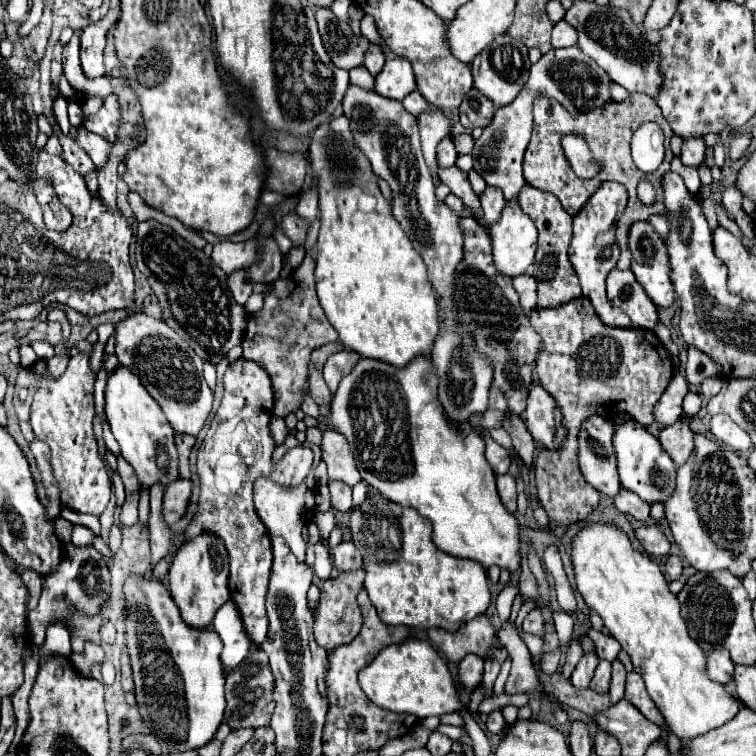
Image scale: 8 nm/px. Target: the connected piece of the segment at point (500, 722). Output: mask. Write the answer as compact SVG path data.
M496 709L496 711L492 711L492 713L488 715L486 727L488 727L490 733L502 733L502 729L506 727L506 719L504 719L504 715L502 715L502 709Z

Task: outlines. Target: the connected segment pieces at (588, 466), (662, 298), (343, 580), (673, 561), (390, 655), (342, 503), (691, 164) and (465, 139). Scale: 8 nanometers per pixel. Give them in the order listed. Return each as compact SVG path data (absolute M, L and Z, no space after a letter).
M590 415L578 433L580 471L592 487L608 497L614 497L620 491L612 433L614 423L600 415Z
M640 221L630 227L628 245L634 255L630 269L636 281L658 307L670 307L676 295L668 277L668 255L664 253L664 239L650 227L650 223Z
M364 569L356 573L338 575L336 579L334 577L326 579L324 585L320 587L320 601L318 601L316 615L314 615L314 637L316 637L316 643L324 647L326 651L334 651L338 645L352 641L352 637L360 633L362 615L356 603L356 595L360 593L362 583L364 583Z
M670 555L670 557L666 559L666 573L668 573L668 577L670 577L672 581L676 581L676 579L682 577L682 571L684 571L682 559L680 559L678 555Z
M406 639L402 643L384 647L364 669L360 669L358 681L372 703L394 713L412 713L424 719L432 715L440 717L444 713L464 711L444 659L428 641L422 639Z
M342 481L330 483L330 495L332 495L332 507L338 511L348 511L352 507L352 491Z
M700 139L700 141L684 141L680 159L682 159L684 167L698 169L698 165L704 161L704 139Z
M456 133L456 135L450 135L450 137L452 137L458 153L470 153L472 151L472 147L474 147L472 135L468 135L468 133Z

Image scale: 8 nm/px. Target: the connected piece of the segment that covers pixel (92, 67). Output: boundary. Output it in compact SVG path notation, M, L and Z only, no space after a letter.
M114 3L110 9L112 13L108 13L104 19L100 19L94 25L88 25L80 35L80 59L82 59L84 75L88 79L96 79L104 75L102 55L104 55L104 45L106 45L106 33L116 23L120 5L116 7Z

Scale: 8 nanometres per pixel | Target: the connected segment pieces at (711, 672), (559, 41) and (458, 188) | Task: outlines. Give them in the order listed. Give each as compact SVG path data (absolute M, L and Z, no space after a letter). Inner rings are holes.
M712 651L708 653L708 659L706 659L706 673L712 681L716 683L728 683L732 681L732 659L728 657L728 653L724 651Z
M564 19L558 21L552 29L552 47L570 47L576 45L576 29L572 29L572 25L568 25Z
M458 167L438 169L438 175L440 175L442 183L448 185L450 191L464 201L464 205L470 209L472 215L480 209L480 199L478 199L478 195L474 193L474 189L472 189L472 185L470 185L470 181L468 181L468 177L466 177L464 171L460 171Z

